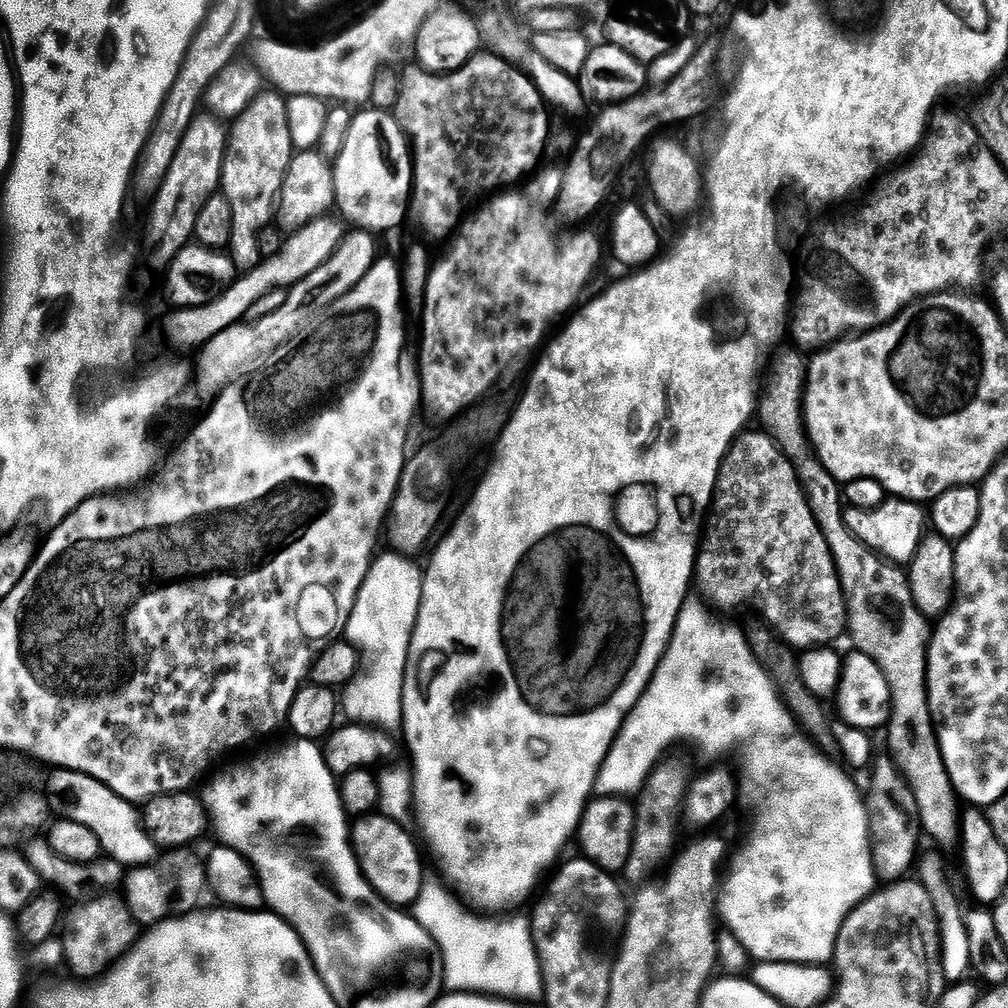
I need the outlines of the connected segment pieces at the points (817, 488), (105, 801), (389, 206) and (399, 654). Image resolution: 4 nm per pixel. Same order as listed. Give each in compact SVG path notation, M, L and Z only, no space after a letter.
M796 352L775 361L776 369L775 364L771 369L772 381L769 384L767 381L762 394L758 420L764 423L763 431L772 437L772 441L795 466L800 484L808 496L814 522L818 522L822 538L826 538L826 546L830 546L848 603L846 632L849 637L852 635L851 647L866 654L866 658L874 658L874 662L878 662L878 670L886 674L892 698L892 719L886 728L887 751L899 765L906 782L910 782L910 790L914 790L923 835L941 844L936 845L941 849L955 849L960 841L962 804L942 758L928 701L928 643L932 641L933 629L914 602L907 571L901 565L884 559L880 553L866 546L866 542L858 542L858 538L850 534L850 526L846 526L844 489L814 455L804 430L804 383L808 381L808 365L805 357Z
M60 770L56 775L56 792L64 803L63 815L67 819L86 826L91 830L94 838L98 838L105 857L111 858L121 866L148 866L158 855L156 843L142 823L142 816L138 813L137 805L130 800L123 800L110 786L98 782L81 772Z
M368 110L353 115L350 134L346 134L346 146L342 146L340 155L334 160L335 207L338 212L340 208L339 215L353 229L364 229L373 234L392 232L408 214L410 216L414 176L411 171L403 172L388 161L388 152L380 137L387 134L388 128L397 127L395 115L391 111L364 111Z
M391 550L385 553L385 556L380 554L373 559L368 576L362 582L360 593L354 602L354 610L348 619L346 638L349 643L361 650L364 649L364 642L367 646L376 644L376 640L384 638L382 674L397 676L397 673L404 673L408 661L410 642L422 603L424 572L421 565L419 568L413 559Z

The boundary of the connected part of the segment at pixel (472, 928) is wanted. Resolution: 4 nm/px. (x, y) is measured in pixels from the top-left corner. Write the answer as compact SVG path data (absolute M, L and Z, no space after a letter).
M425 879L414 915L440 947L445 985L456 994L483 994L512 1002L541 999L544 980L531 919L527 915L481 914L441 880Z

